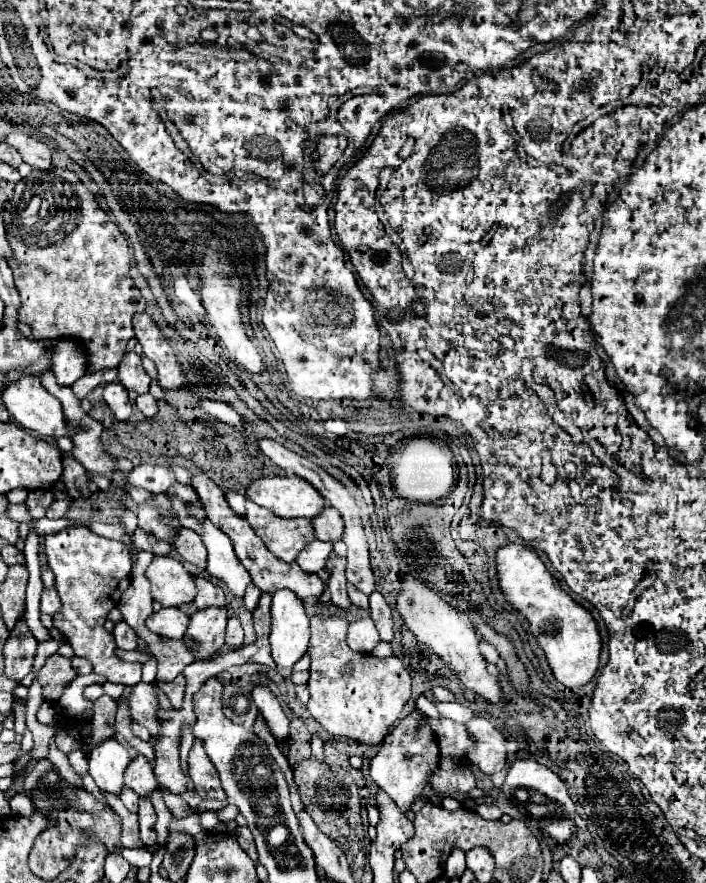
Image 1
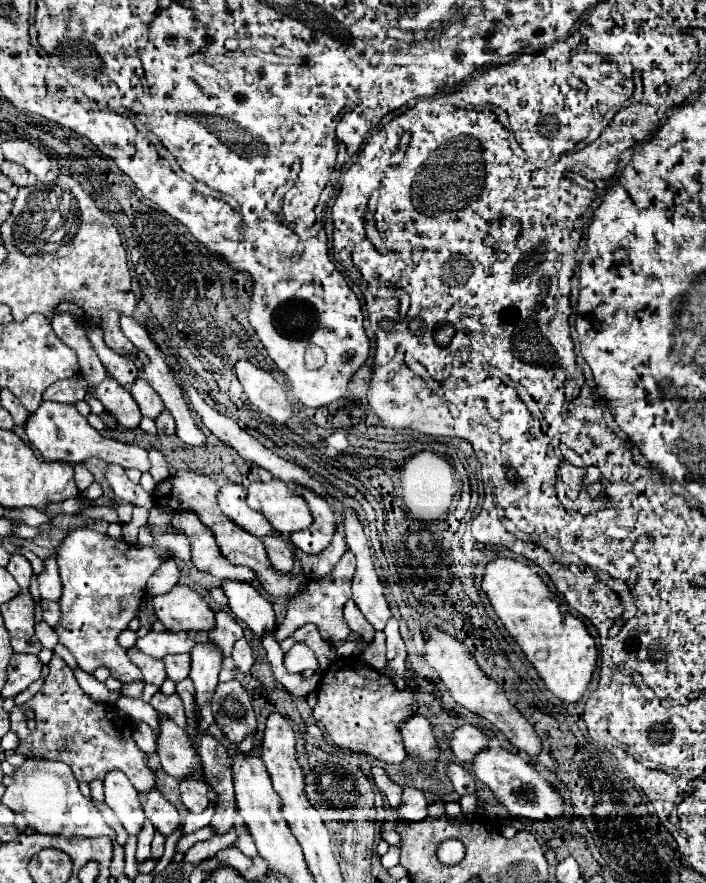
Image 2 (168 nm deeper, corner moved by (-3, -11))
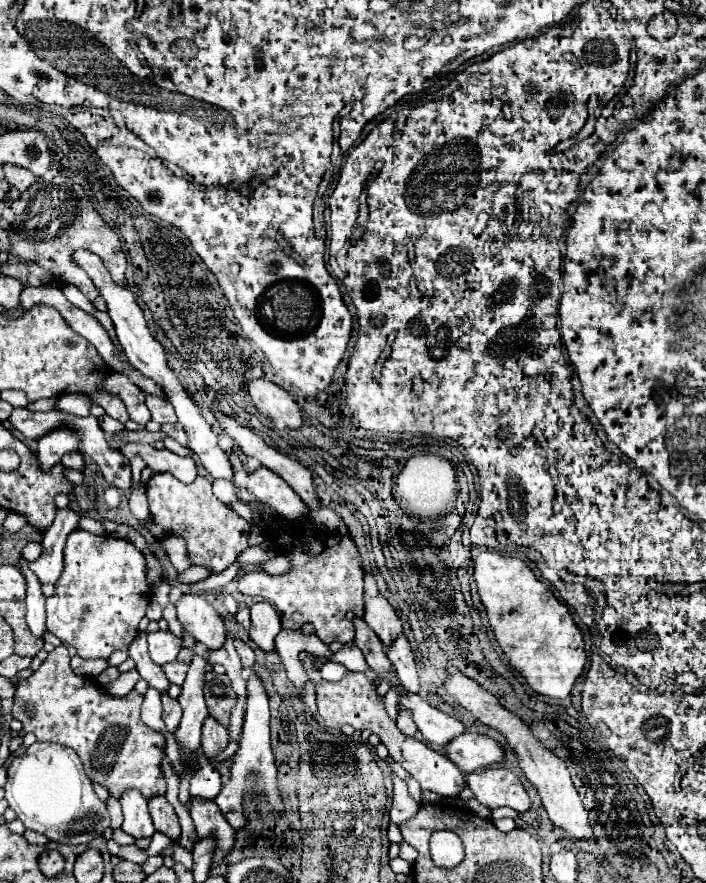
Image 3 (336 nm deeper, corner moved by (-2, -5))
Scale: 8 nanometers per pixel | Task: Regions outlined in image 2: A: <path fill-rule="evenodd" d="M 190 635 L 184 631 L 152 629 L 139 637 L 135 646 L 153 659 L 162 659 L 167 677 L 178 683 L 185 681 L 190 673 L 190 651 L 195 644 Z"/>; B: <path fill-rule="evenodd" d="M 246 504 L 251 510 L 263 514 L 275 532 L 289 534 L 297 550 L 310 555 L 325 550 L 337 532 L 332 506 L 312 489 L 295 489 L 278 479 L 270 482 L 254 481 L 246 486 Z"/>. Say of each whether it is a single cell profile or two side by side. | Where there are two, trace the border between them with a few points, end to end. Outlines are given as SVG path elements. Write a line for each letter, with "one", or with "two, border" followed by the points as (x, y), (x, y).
A: two, border (189, 653), (168, 654), (161, 658)
B: two, border (297, 489), (308, 506), (312, 521), (306, 528), (294, 531), (290, 535)

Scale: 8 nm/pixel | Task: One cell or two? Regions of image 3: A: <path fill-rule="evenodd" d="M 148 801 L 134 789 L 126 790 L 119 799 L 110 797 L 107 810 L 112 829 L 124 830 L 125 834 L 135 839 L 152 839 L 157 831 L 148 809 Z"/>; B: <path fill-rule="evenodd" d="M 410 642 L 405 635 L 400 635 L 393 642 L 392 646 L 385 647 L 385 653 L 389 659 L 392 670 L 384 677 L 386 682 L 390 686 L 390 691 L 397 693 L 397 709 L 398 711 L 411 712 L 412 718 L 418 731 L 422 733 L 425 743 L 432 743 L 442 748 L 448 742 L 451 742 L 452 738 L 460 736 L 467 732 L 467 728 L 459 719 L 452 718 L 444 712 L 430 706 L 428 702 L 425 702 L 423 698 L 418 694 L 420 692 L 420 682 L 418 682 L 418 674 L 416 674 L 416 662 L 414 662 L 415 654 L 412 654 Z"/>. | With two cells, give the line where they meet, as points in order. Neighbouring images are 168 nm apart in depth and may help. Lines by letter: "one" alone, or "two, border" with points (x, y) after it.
A: two, border (119, 799), (123, 817), (121, 828)
B: two, border (392, 669), (399, 681), (409, 691), (417, 694)

